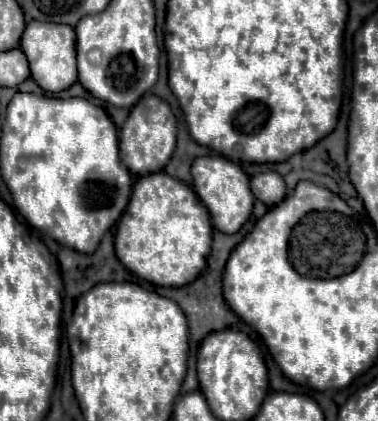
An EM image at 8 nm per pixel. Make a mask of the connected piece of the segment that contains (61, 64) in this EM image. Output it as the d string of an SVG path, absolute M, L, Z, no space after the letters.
M28 21L22 35L22 51L30 63L30 77L48 93L60 93L76 83L76 35L72 27L58 23Z

